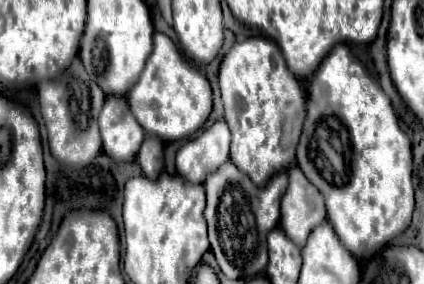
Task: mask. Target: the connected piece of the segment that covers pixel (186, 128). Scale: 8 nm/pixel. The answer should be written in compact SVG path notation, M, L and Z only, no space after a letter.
M156 32L152 54L146 60L138 84L130 90L126 100L138 124L146 130L146 134L156 136L164 142L174 142L192 136L204 126L212 110L212 88L206 76L202 76L178 52L174 42L166 34Z

